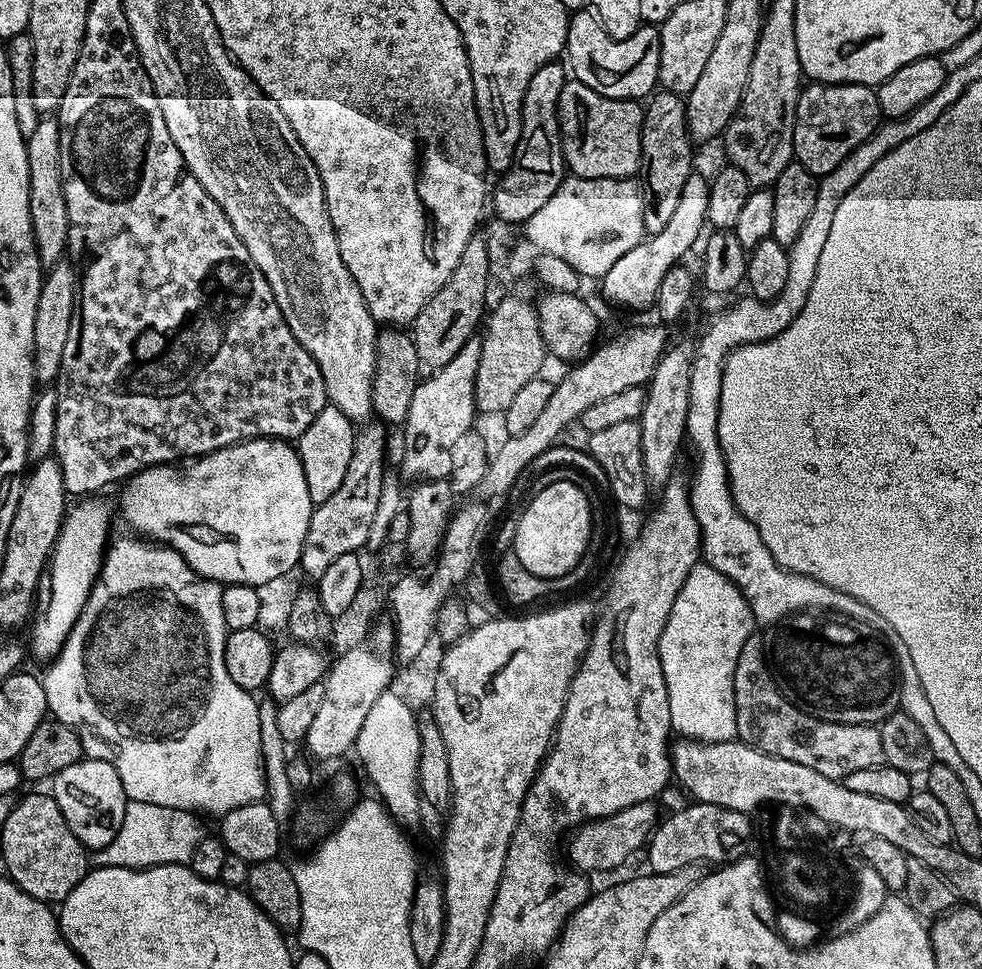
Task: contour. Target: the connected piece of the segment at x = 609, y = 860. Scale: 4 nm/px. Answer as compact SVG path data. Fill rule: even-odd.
M655 803L635 804L626 806L626 810L618 810L609 816L603 816L597 820L589 820L581 824L567 837L568 860L577 872L593 874L592 872L608 872L611 868L620 868L628 860L631 852L636 852L645 847L648 837L658 823Z

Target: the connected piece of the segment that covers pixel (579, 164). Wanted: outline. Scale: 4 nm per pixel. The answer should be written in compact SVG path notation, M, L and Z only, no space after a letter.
M575 78L565 79L558 98L560 141L567 171L578 178L626 180L640 170L643 107L635 100L606 98Z

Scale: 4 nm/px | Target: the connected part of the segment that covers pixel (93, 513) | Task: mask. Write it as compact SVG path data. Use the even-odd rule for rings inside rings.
M100 498L81 499L73 503L70 510L65 511L60 533L54 542L52 553L48 556L48 563L44 565L44 573L40 575L40 585L35 594L38 607L30 620L30 652L31 655L33 652L34 655L41 656L44 662L51 661L60 653L75 620L84 609L84 603L88 601L92 583L100 574L99 565L103 564L105 551L110 544L110 536L104 533L107 524L108 508Z

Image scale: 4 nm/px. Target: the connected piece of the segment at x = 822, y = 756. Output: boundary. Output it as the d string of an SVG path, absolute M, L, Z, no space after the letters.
M753 634L748 641L742 646L742 654L738 654L738 666L734 666L734 706L736 707L736 735L743 743L748 744L751 748L757 748L760 752L765 752L778 758L786 758L790 762L798 762L798 766L810 766L810 770L818 770L818 774L826 774L826 778L831 780L843 781L845 776L854 774L854 770L870 770L870 766L878 766L884 763L884 751L882 750L882 738L880 729L875 724L839 724L829 720L819 720L811 711L805 710L799 703L793 702L782 691L776 682L775 676L768 663L766 655L766 644L763 639L759 640L759 635Z

